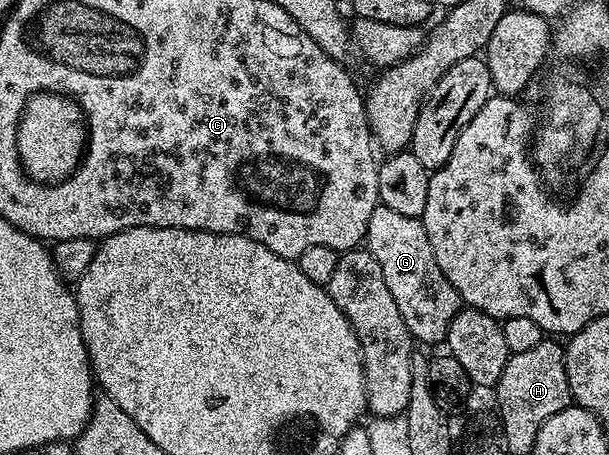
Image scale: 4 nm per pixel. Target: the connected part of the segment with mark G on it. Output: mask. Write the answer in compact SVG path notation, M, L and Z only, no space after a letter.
M379 203L374 214L370 214L366 247L382 266L382 278L386 278L390 294L394 294L394 303L398 305L402 322L406 322L413 341L420 343L421 340L424 344L447 341L450 322L462 311L462 301L458 290L450 286L446 274L438 270L438 262L434 262L434 250L430 250L423 219L397 214Z

